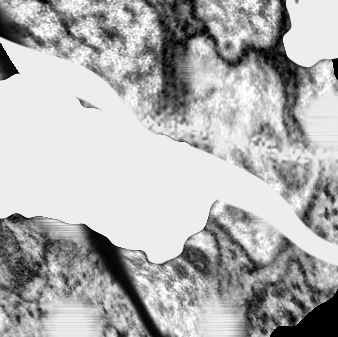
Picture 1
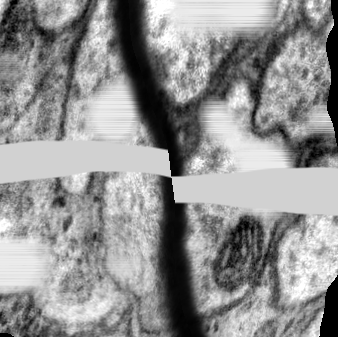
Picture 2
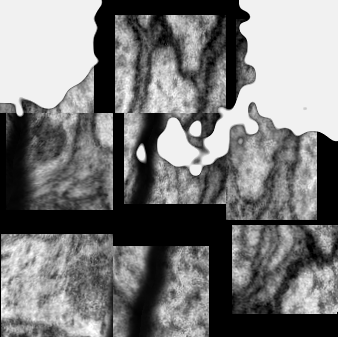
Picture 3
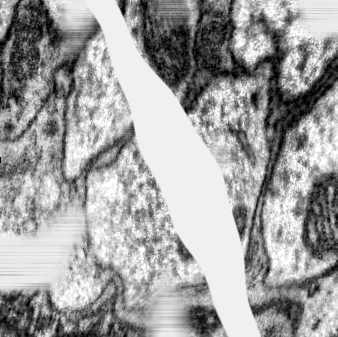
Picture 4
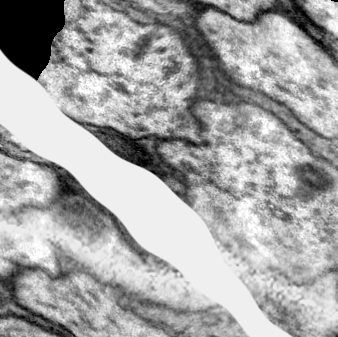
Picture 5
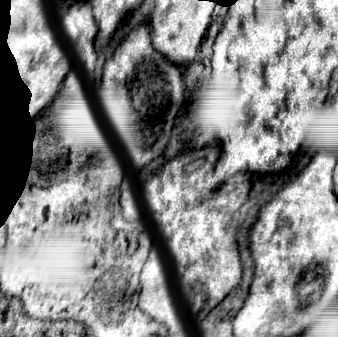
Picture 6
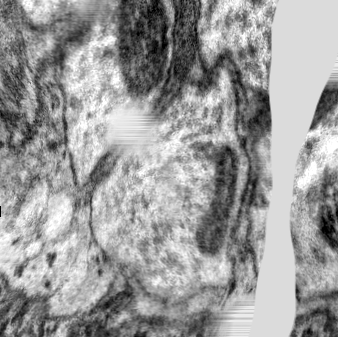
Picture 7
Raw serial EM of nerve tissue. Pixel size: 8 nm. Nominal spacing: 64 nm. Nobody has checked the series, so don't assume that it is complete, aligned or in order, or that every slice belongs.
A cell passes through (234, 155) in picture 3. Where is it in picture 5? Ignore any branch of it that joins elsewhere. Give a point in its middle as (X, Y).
(95, 315)

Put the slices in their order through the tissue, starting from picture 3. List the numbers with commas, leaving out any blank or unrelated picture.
3, 5, 6, 1, 2, 4, 7

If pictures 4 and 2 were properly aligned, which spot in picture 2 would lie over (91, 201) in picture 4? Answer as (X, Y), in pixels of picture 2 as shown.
(99, 211)

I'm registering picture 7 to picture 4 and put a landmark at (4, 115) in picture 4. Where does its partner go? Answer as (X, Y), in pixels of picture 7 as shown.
(11, 140)

